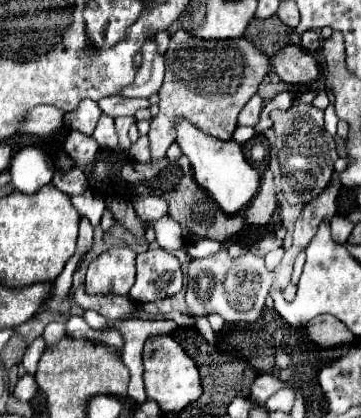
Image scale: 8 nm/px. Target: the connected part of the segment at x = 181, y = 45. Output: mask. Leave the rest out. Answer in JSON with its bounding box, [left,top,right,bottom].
[149,29,319,161]

